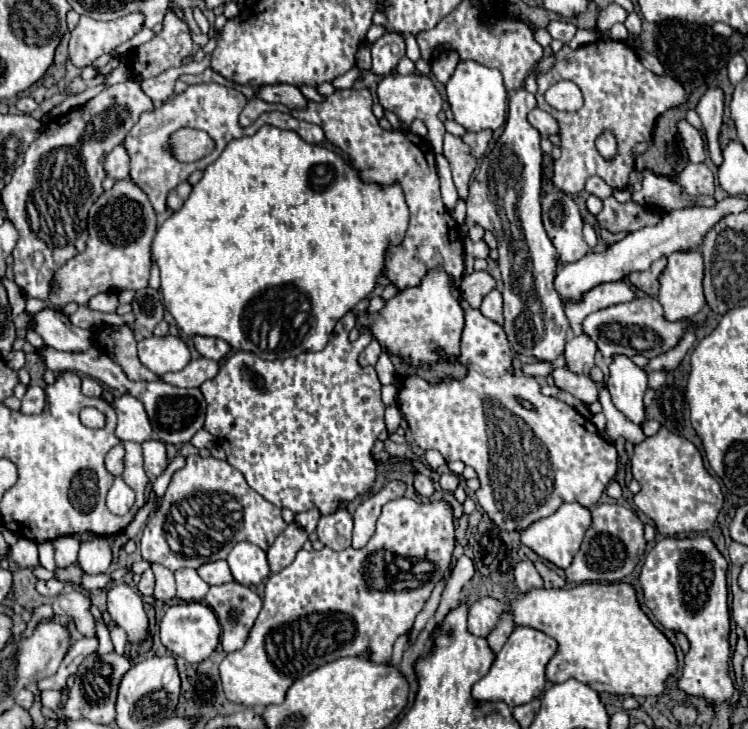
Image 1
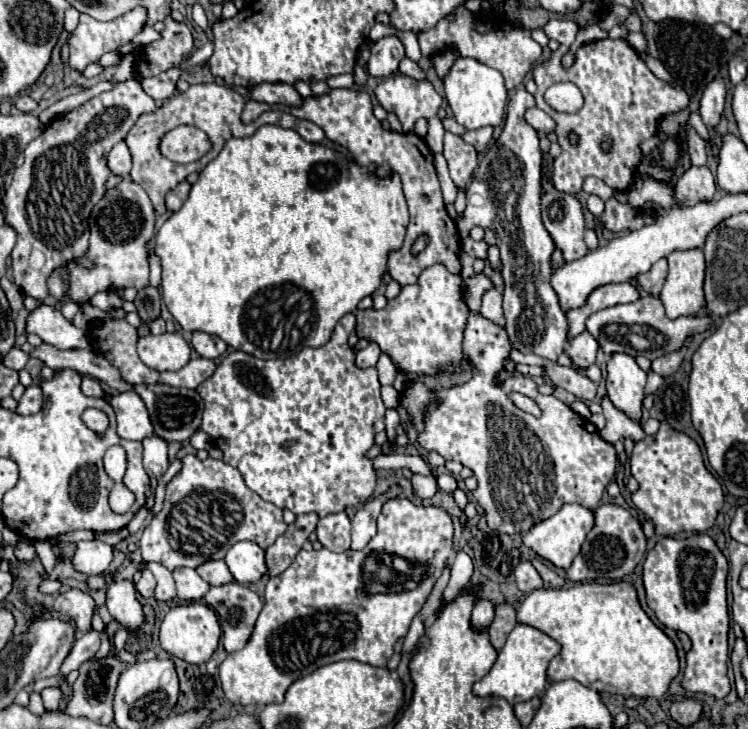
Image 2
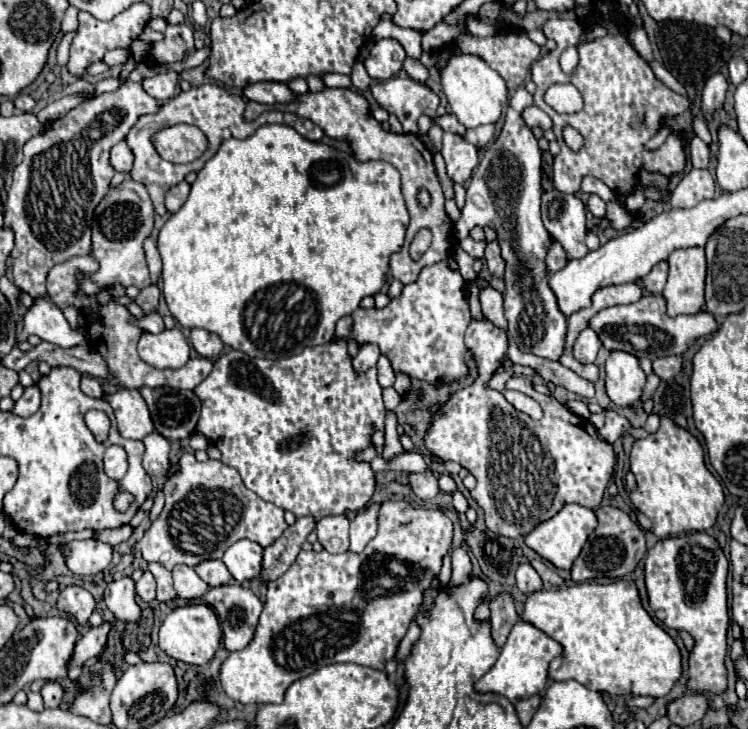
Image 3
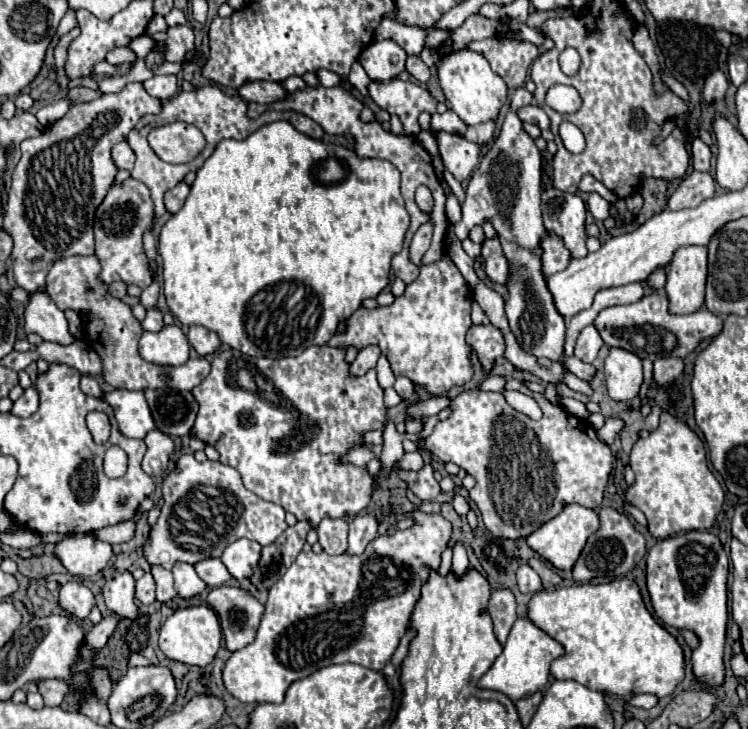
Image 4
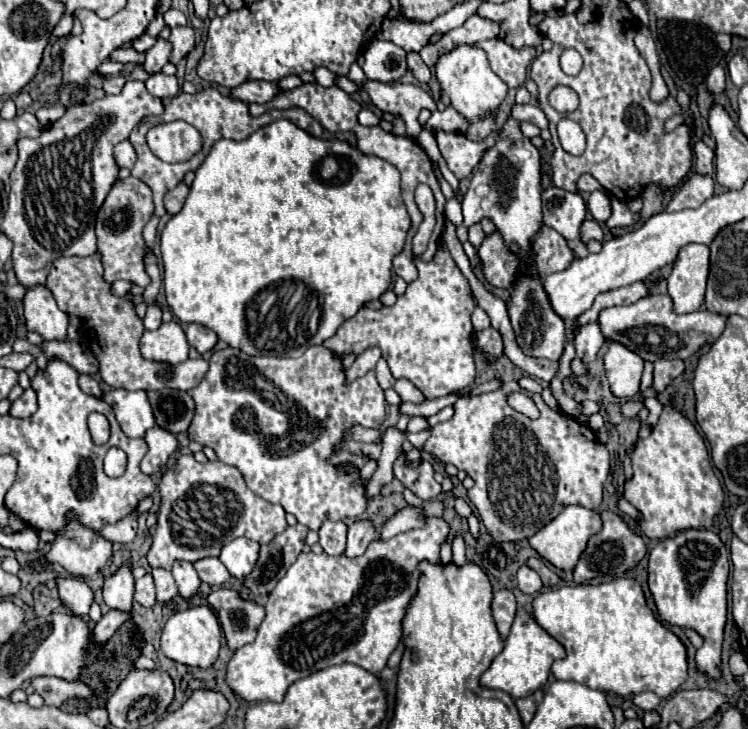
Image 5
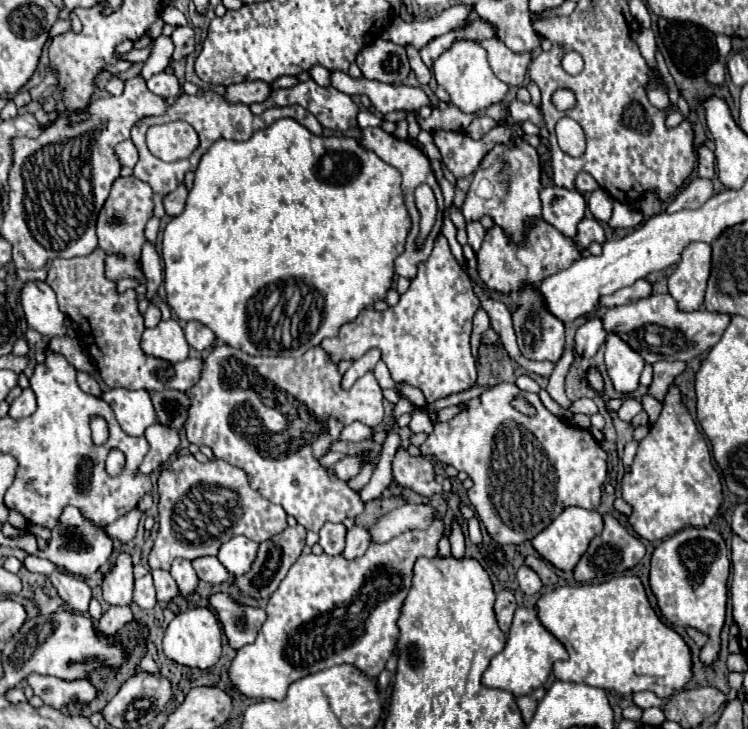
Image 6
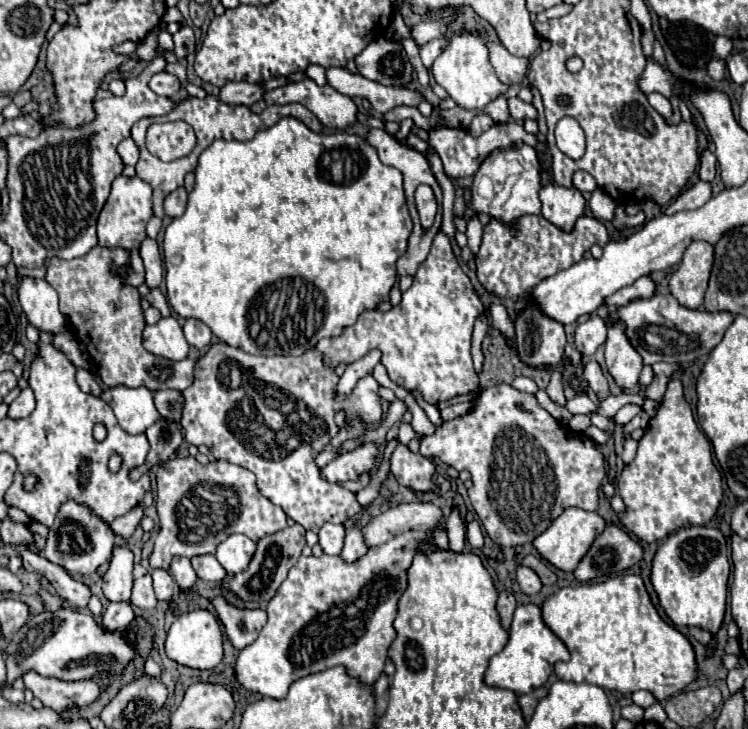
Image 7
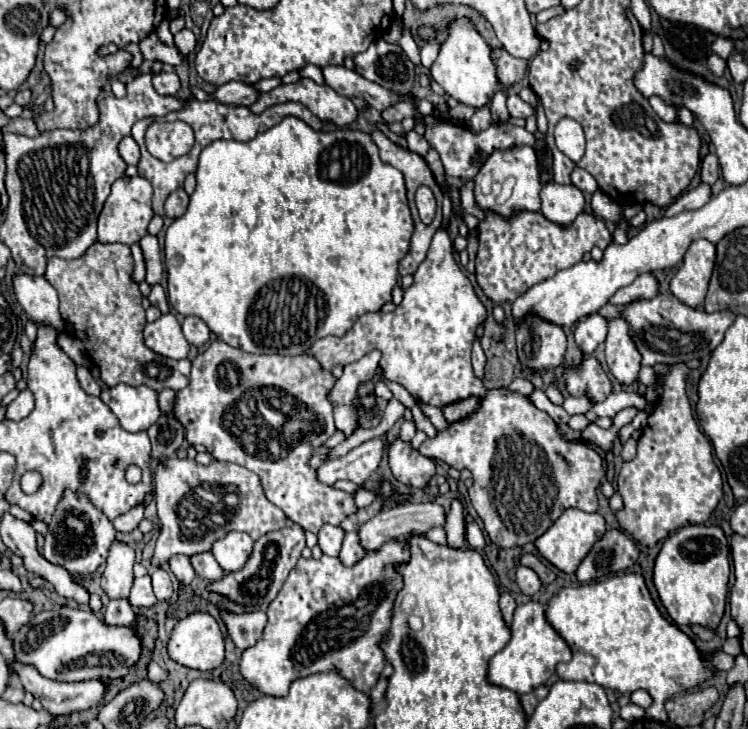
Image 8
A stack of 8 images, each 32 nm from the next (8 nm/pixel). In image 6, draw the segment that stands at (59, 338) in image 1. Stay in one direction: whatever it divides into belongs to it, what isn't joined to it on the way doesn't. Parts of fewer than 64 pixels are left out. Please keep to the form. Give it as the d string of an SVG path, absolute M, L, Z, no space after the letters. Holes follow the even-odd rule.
M28 282L22 290L22 308L26 314L28 328L40 332L44 338L64 336L70 318L58 310L56 294L46 282Z

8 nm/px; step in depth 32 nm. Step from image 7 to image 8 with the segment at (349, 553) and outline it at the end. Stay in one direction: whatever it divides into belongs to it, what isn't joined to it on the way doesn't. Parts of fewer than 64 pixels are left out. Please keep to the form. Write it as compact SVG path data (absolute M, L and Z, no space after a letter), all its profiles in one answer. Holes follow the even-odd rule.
M356 530L348 532L346 538L344 538L344 544L342 544L340 560L342 560L344 564L352 566L352 564L356 564L364 554L366 554L366 550L364 550L364 546L360 544L360 536L358 536L358 532L356 532Z

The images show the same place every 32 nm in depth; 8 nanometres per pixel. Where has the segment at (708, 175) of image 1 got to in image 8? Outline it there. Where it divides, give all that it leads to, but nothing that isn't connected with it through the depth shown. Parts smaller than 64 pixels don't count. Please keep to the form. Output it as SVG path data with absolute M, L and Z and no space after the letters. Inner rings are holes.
M700 182L696 188L684 192L678 200L674 200L668 210L666 210L666 216L676 216L680 214L682 210L696 210L696 208L702 208L706 202L710 200L710 186Z

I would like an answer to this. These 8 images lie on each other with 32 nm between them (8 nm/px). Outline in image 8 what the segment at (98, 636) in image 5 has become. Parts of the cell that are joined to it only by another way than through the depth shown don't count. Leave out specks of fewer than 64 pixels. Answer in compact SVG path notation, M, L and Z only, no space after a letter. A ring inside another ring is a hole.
M110 600L104 612L104 624L108 626L130 626L136 618L128 600Z

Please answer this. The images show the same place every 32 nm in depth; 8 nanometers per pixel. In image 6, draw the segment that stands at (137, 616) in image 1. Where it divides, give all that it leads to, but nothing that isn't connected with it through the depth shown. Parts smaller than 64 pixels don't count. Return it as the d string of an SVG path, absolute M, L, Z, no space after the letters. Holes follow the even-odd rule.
M120 554L110 574L106 574L104 584L104 600L110 606L130 606L134 578L132 578L132 558L128 554Z

